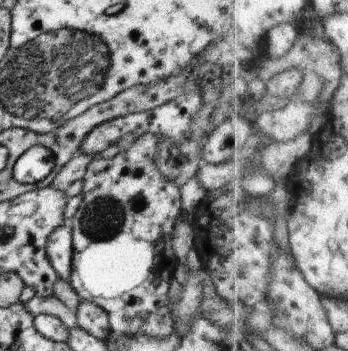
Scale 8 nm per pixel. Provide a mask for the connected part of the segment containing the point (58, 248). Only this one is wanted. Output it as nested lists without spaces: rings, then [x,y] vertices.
[[[67,222],[52,233],[46,245],[47,257],[58,278],[67,282],[72,272],[72,238],[73,229]]]

